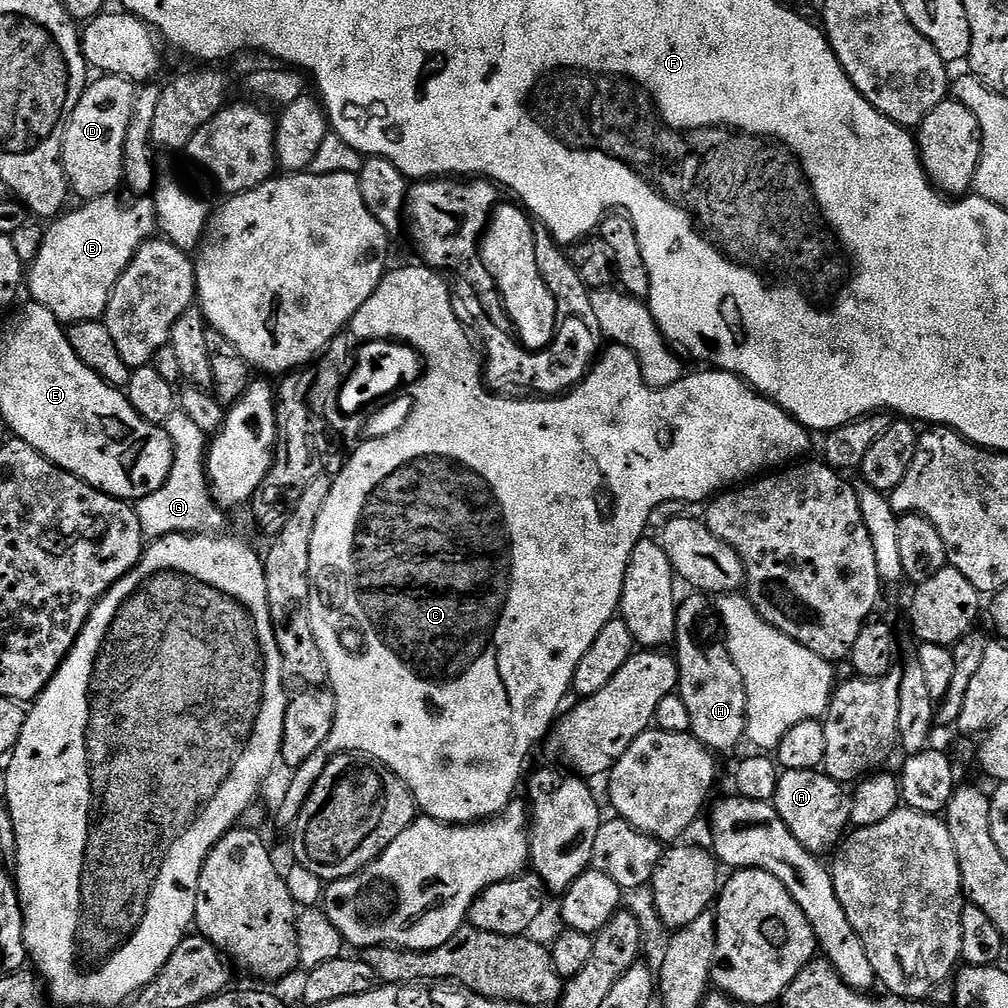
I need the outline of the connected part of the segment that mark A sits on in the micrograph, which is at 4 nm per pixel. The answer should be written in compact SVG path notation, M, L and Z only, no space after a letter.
M820 770L781 773L772 803L787 828L808 852L824 854L824 851L832 846L834 848L843 839L844 830L846 826L849 827L852 818L851 795L843 788L839 781L830 779Z

